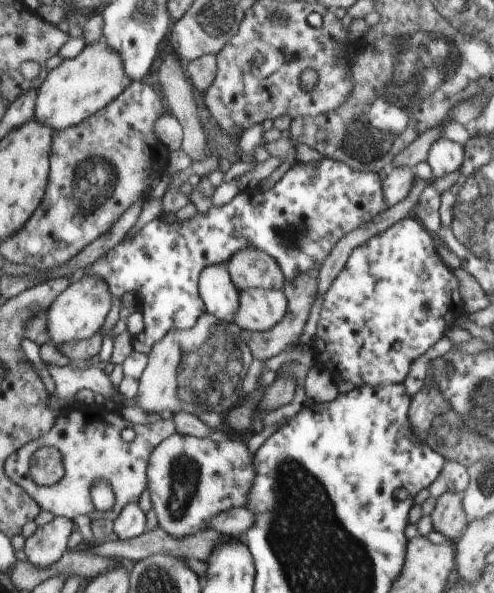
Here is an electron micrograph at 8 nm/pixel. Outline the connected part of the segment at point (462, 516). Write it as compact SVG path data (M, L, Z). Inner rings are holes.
M446 492L437 498L434 511L430 517L433 521L433 529L443 533L449 540L458 540L466 531L469 524L466 512L463 508L463 492Z

